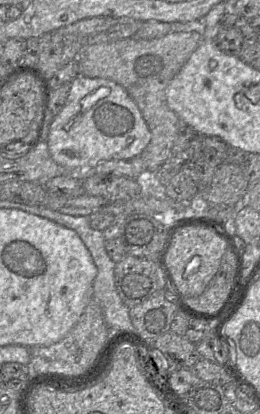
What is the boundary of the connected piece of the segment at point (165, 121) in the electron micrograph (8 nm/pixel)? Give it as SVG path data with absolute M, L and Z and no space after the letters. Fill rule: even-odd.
M170 32L154 39L126 38L82 46L77 56L80 75L111 80L122 86L138 106L150 132L151 140L140 157L146 174L154 174L171 157L182 122L168 107L166 89L197 49L202 36L198 32Z

